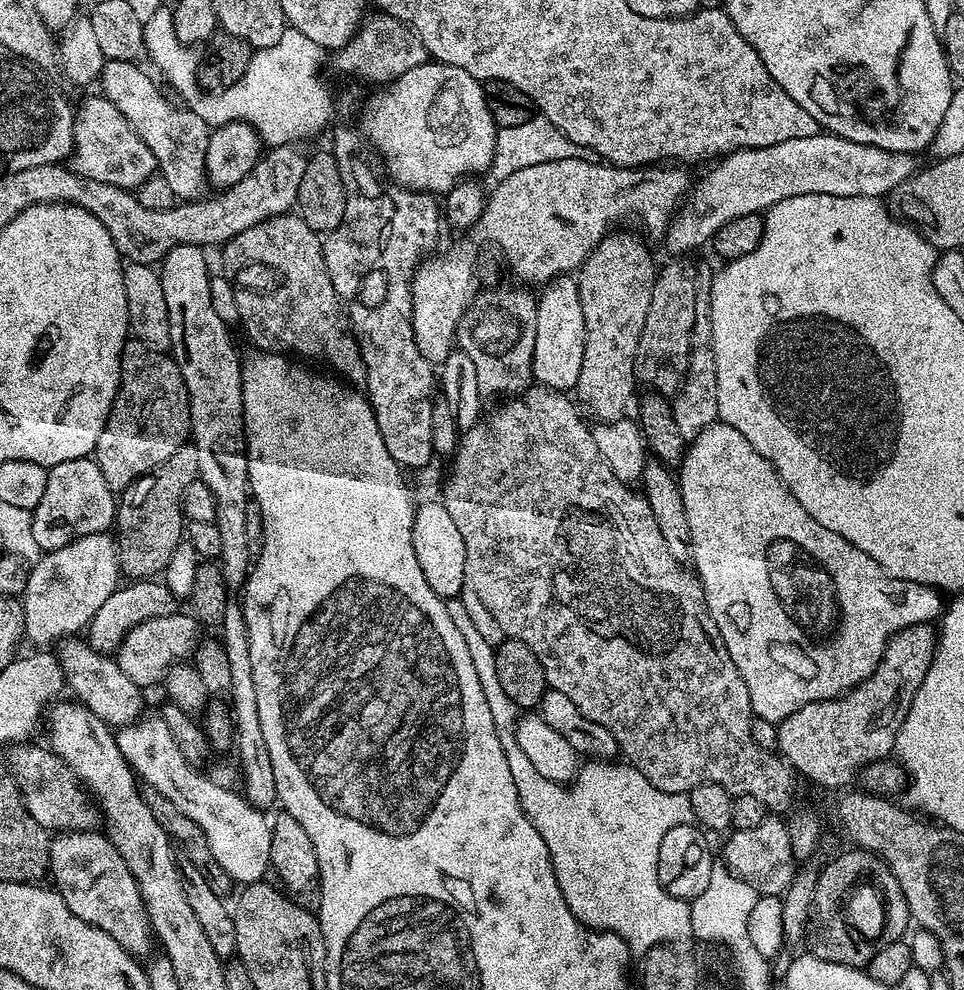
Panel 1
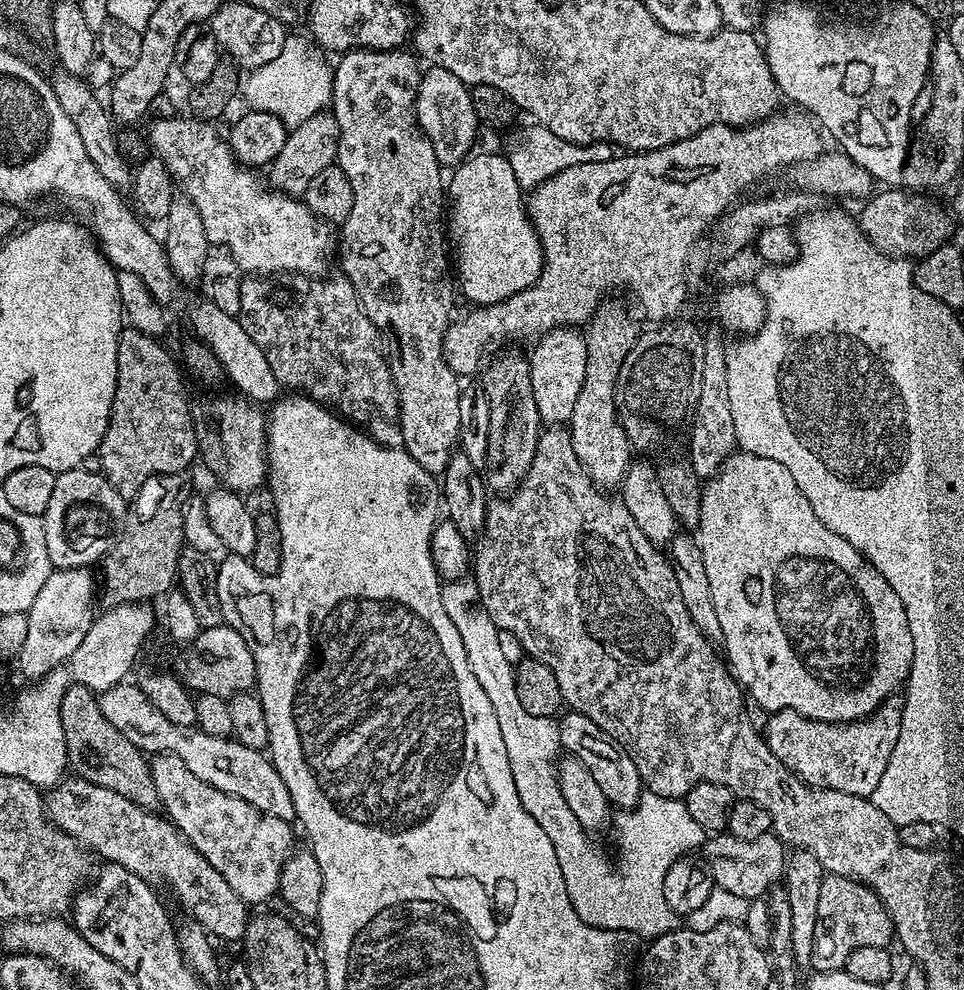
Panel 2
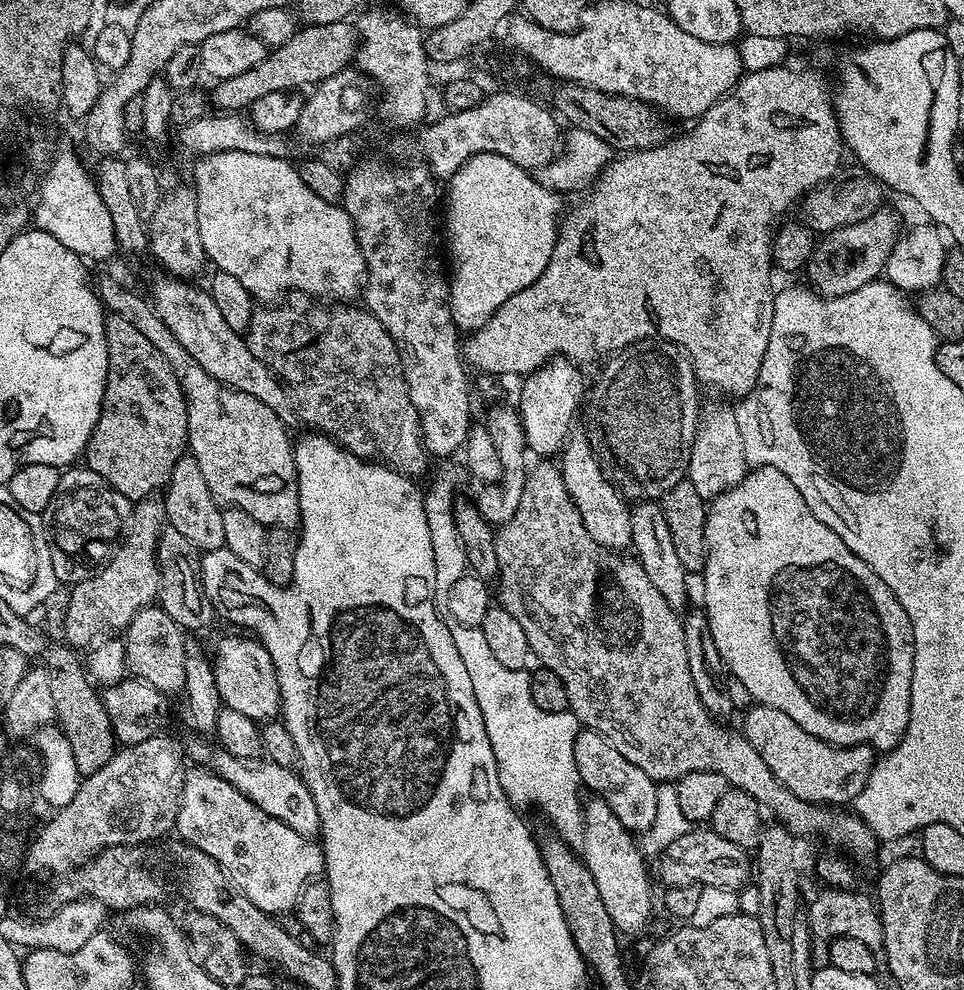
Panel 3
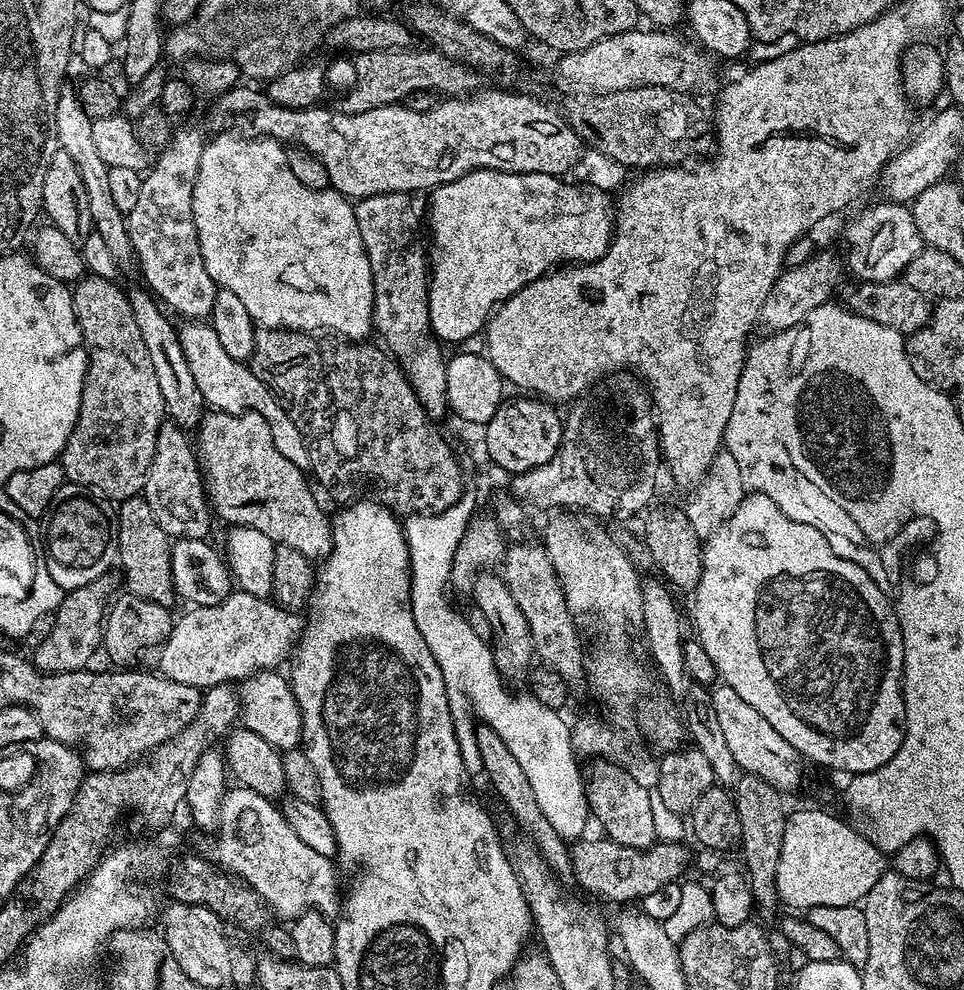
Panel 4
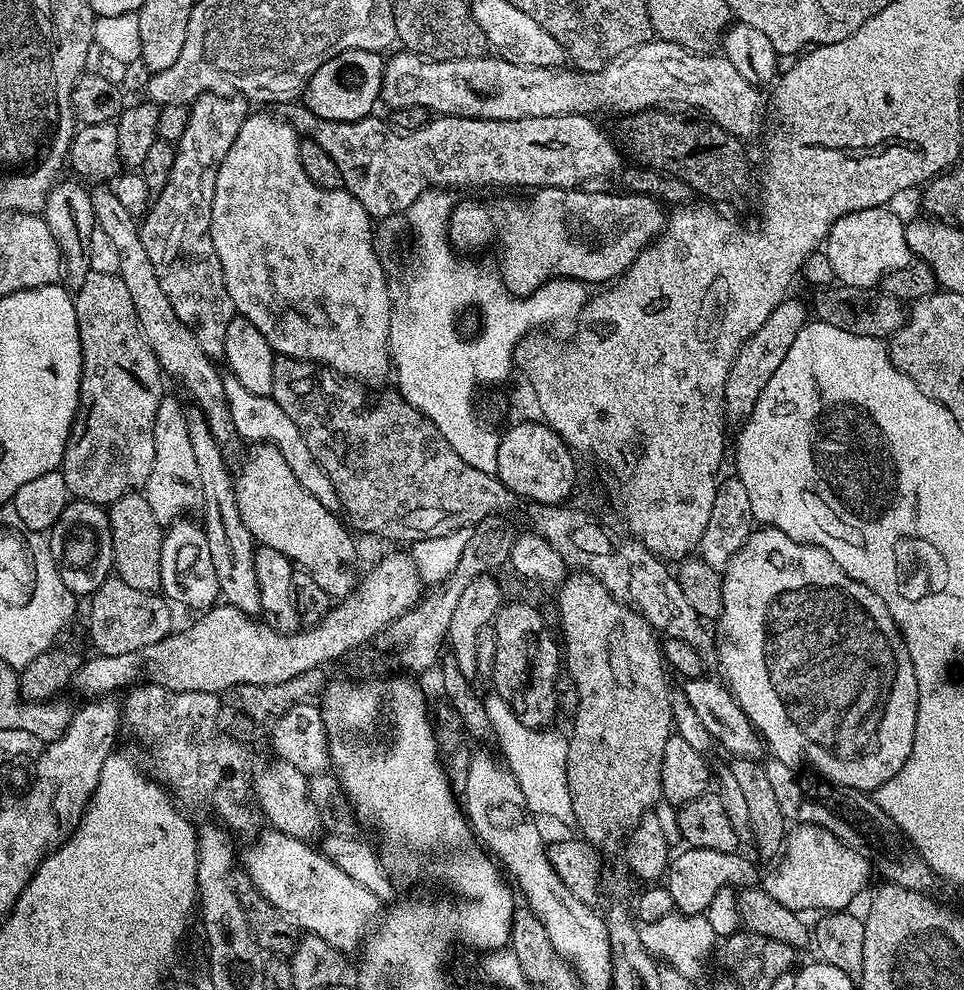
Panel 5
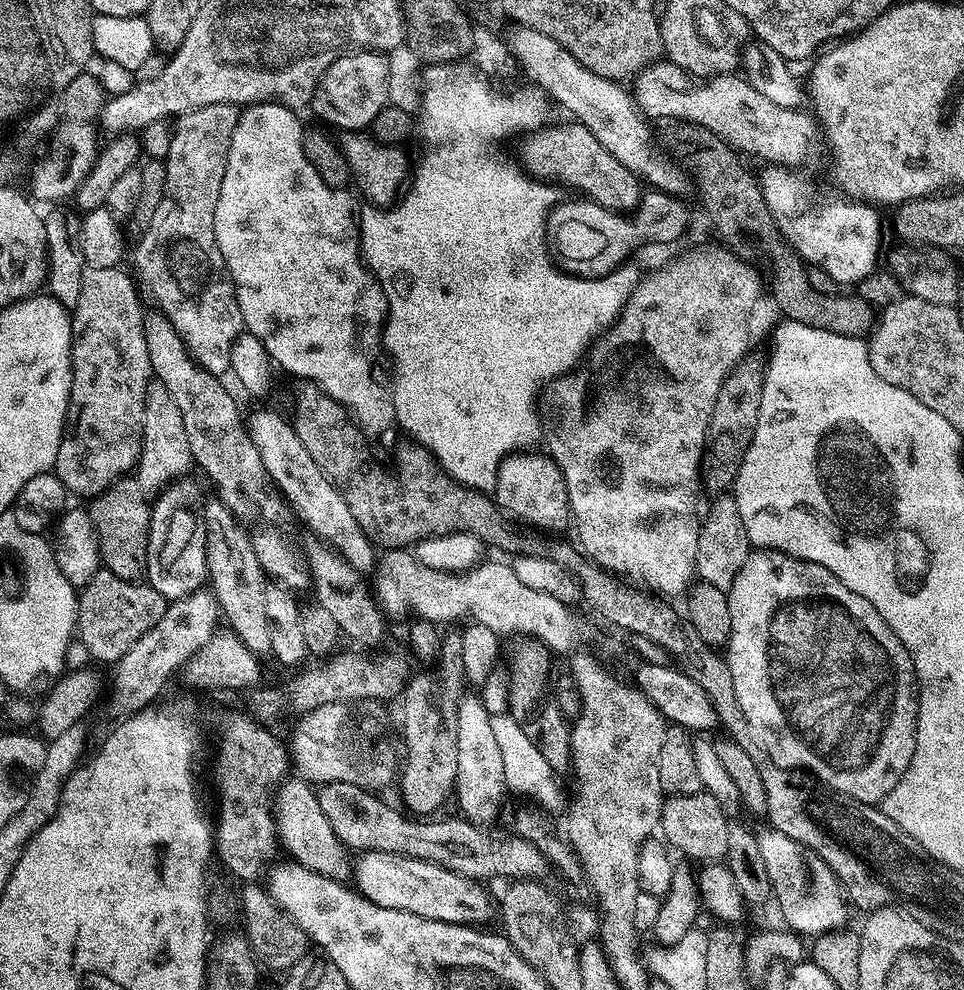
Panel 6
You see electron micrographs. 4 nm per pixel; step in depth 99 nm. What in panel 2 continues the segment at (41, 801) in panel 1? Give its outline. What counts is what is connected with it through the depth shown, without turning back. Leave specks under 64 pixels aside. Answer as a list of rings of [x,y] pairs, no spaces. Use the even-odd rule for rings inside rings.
[[[83,778],[72,779],[76,780],[60,780],[51,789],[52,797],[45,799],[44,810],[54,827],[62,829],[97,857],[105,856],[105,861],[126,866],[126,870],[146,881],[165,880],[172,884],[177,902],[207,933],[224,940],[243,941],[250,919],[249,905],[230,890],[230,882],[206,862],[202,853],[177,831],[175,824],[163,815],[147,812],[106,786]]]

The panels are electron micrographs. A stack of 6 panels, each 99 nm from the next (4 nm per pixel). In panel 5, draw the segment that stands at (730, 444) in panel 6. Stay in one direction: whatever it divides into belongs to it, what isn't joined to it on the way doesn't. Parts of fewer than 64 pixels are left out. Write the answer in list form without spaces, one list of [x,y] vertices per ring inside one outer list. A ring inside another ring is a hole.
[[[785,298],[769,314],[766,322],[758,326],[758,330],[740,347],[732,360],[724,387],[724,410],[729,421],[743,421],[749,415],[768,380],[778,371],[780,357],[791,348],[805,324],[803,306],[796,300]]]

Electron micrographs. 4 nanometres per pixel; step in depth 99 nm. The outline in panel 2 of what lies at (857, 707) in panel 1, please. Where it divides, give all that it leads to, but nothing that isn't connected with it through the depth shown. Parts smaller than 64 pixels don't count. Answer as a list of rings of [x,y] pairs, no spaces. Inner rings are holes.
[[[889,698],[871,716],[859,722],[827,724],[783,708],[767,717],[766,739],[772,753],[812,788],[842,790],[842,794],[870,798],[874,790],[878,790],[878,781],[886,770],[886,762],[890,762],[890,754],[894,754],[903,709],[899,699]]]

